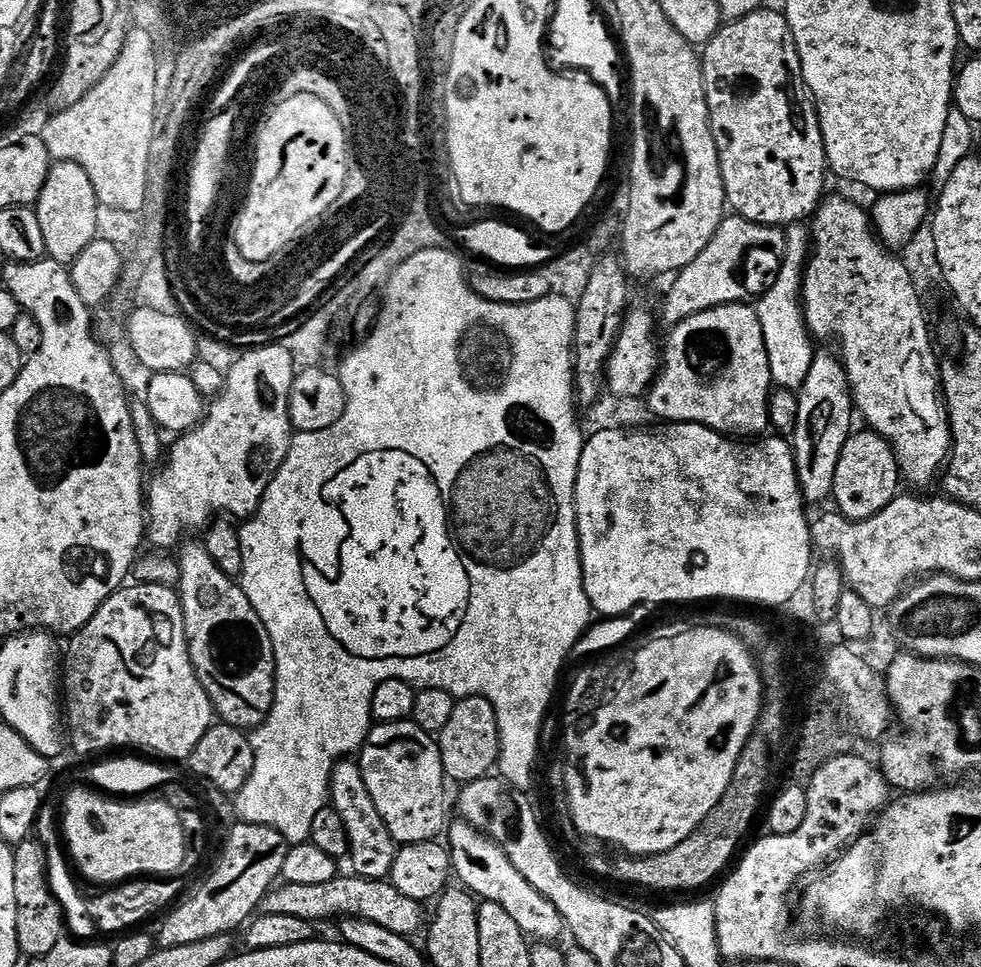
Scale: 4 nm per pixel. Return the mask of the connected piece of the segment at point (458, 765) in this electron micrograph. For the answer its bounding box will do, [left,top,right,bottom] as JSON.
[438,696,500,786]

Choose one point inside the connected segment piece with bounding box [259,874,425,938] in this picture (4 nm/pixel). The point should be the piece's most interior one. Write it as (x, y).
(378, 901)

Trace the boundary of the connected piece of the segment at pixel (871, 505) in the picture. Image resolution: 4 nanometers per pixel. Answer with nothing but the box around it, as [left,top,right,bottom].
[831,430,902,520]

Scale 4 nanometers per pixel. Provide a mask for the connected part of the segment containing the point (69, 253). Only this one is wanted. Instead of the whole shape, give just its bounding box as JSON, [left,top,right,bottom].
[34,160,102,266]

